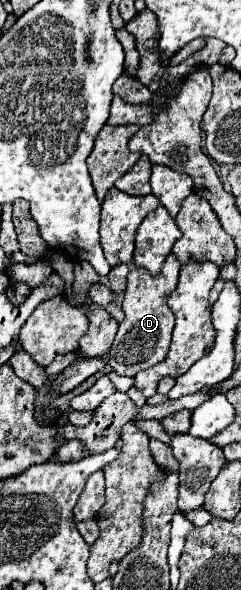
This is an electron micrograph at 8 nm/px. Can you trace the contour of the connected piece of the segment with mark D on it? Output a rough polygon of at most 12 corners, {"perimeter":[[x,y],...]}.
{"perimeter":[[181,264],[157,276],[131,266],[125,320],[109,350],[135,376],[167,356],[175,324],[167,298]]}

